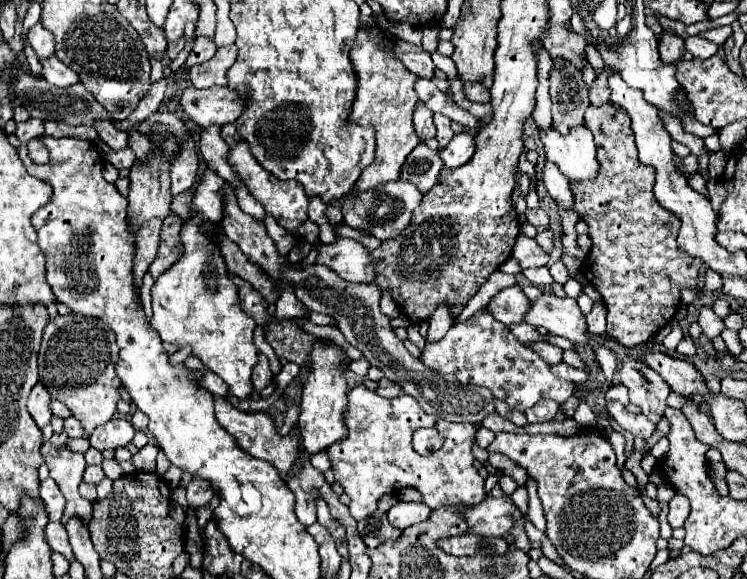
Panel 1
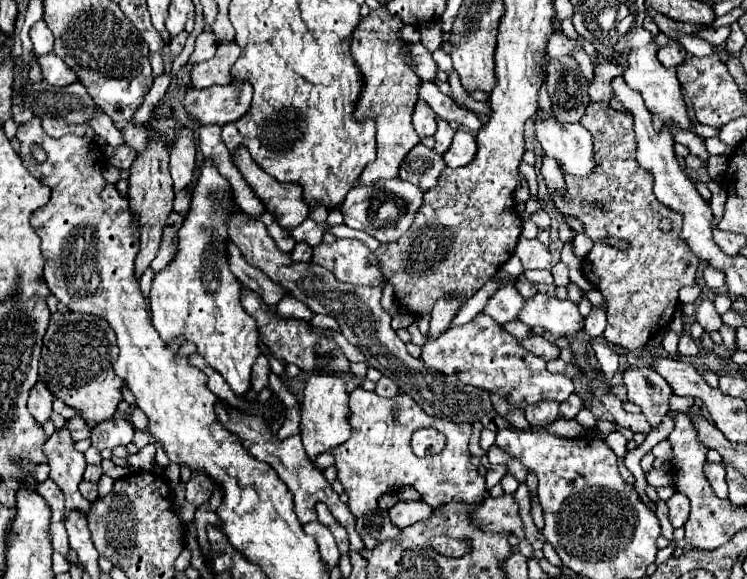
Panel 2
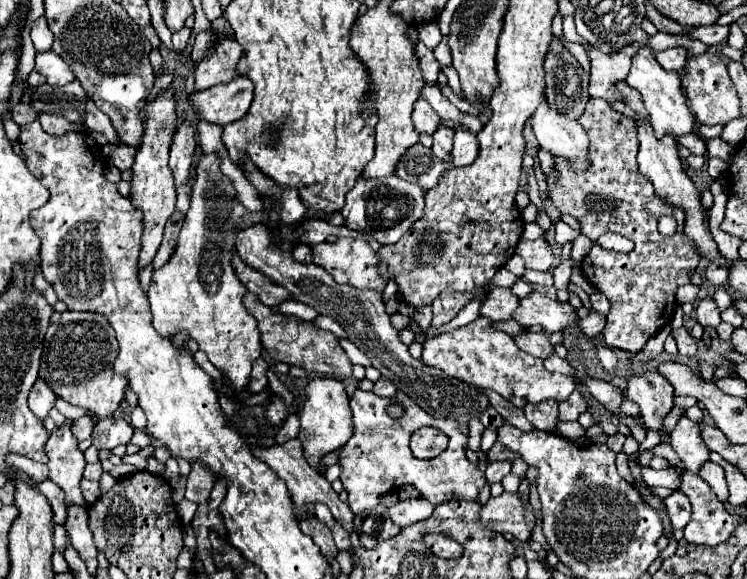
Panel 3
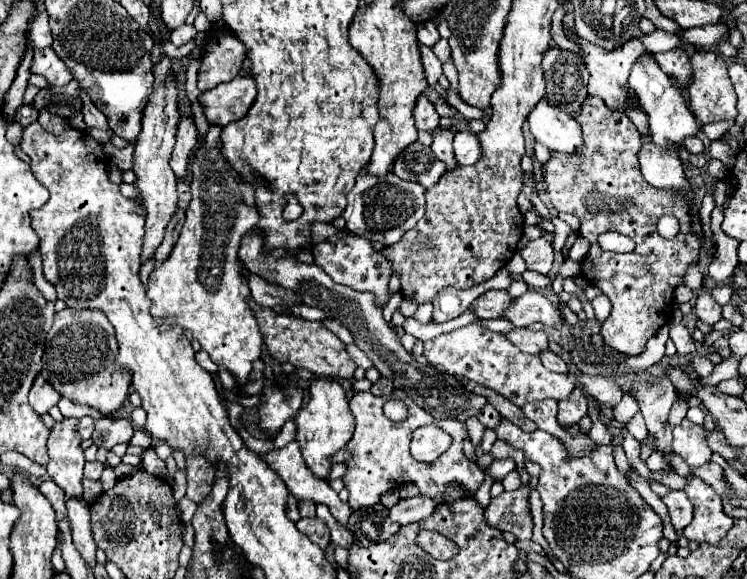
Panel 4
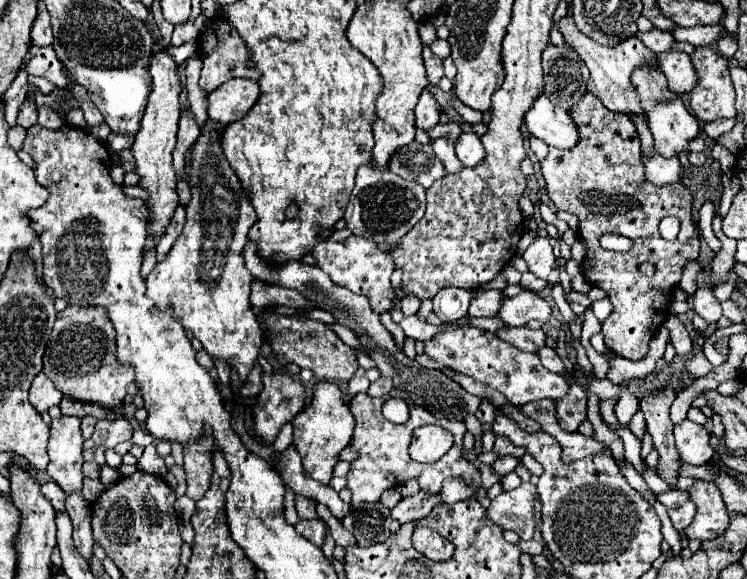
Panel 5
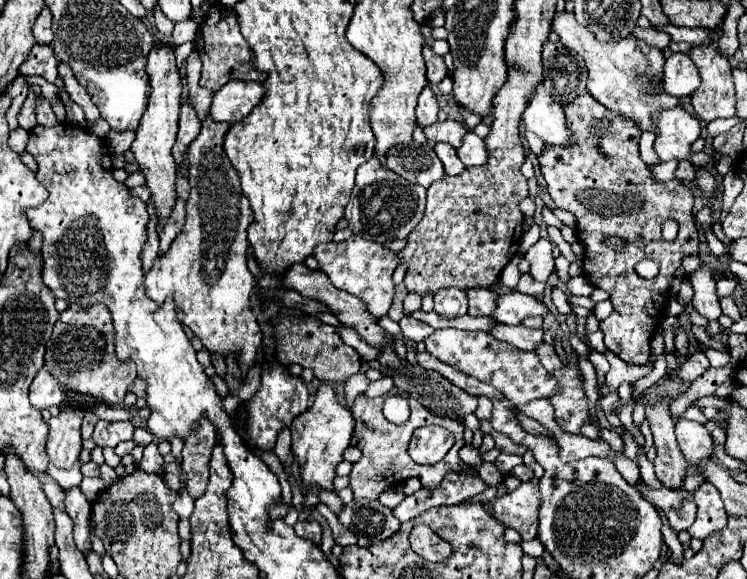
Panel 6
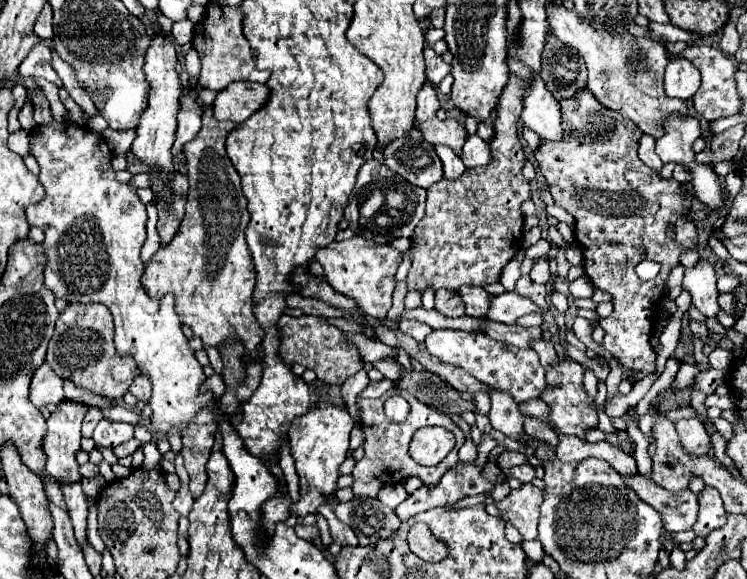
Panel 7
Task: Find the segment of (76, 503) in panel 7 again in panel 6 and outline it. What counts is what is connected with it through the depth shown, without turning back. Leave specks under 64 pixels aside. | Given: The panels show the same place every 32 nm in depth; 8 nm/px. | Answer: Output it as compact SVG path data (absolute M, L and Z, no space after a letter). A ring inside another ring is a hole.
M80 486L68 488L68 490L64 490L64 494L66 494L66 512L74 522L76 546L86 554L90 550L90 528L88 528L90 502L80 492Z

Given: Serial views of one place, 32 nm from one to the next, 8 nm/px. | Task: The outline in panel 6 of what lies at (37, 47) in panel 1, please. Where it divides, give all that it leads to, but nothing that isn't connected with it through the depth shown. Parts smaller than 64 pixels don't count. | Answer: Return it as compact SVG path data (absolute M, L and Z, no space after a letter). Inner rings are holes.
M44 6L40 16L36 18L34 28L32 28L38 44L50 44L52 42L52 28L50 26L52 26L52 12L48 10L48 6Z

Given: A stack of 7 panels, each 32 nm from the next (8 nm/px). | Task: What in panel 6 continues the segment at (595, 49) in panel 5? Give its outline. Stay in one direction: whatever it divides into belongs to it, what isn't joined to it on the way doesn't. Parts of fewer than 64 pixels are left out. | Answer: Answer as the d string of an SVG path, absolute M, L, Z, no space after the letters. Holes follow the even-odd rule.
M556 12L552 18L552 30L560 36L560 42L572 50L576 50L588 68L588 92L606 108L620 112L622 116L634 120L642 130L656 132L652 118L662 108L674 108L682 106L682 100L666 96L662 90L654 90L654 80L660 78L664 72L664 52L656 46L650 46L644 40L638 40L636 36L626 36L620 40L606 40L600 42L586 26L576 22L574 12Z

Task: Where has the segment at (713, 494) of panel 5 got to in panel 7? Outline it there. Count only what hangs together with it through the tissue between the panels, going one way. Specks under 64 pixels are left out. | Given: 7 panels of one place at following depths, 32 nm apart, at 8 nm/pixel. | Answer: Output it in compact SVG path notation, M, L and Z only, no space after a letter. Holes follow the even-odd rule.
M704 488L702 494L698 494L700 502L700 514L694 524L696 536L708 536L714 528L724 526L726 520L726 510L720 500L720 494L714 488Z

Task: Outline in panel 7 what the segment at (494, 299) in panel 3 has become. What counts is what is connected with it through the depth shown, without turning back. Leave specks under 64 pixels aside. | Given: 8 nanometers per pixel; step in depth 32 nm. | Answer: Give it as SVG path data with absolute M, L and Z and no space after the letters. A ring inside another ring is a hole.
M462 286L462 288L456 288L456 294L462 298L462 302L466 306L466 316L482 318L484 312L488 312L488 296L490 294L486 294L484 288Z

